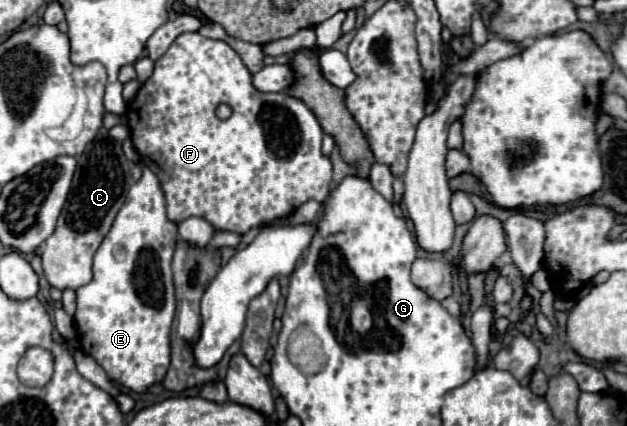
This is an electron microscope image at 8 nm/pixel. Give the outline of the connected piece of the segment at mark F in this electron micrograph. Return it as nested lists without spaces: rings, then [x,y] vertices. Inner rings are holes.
[[[189,32],[189,34],[181,34],[171,46],[169,50],[155,62],[155,70],[151,74],[151,78],[147,82],[141,84],[137,96],[129,102],[127,106],[127,126],[131,130],[131,140],[133,146],[141,158],[141,162],[159,178],[161,188],[165,192],[165,200],[167,200],[167,218],[175,224],[183,222],[189,216],[201,216],[205,218],[215,230],[221,232],[235,232],[235,234],[245,234],[251,228],[259,228],[263,224],[267,224],[269,220],[279,220],[279,218],[287,218],[291,216],[301,204],[305,204],[307,200],[317,200],[323,202],[329,194],[331,188],[331,176],[333,176],[333,166],[331,160],[323,154],[321,150],[321,138],[323,138],[323,130],[315,118],[315,114],[297,98],[283,94],[283,92],[261,92],[253,86],[253,74],[245,68],[241,56],[237,56],[237,52],[221,42],[221,40],[213,40],[213,38],[205,38],[199,32]],[[219,104],[227,104],[233,112],[227,120],[219,120],[217,118],[217,106]]]

